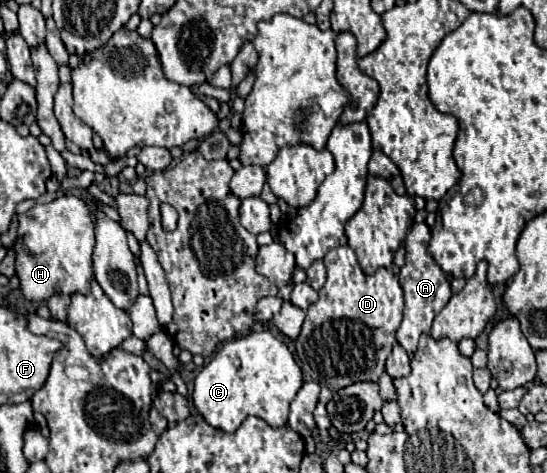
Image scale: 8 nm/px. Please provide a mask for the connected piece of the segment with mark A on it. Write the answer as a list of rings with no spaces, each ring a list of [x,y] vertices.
[[[414,224],[410,234],[406,236],[406,264],[400,268],[400,286],[404,290],[404,318],[402,324],[396,332],[398,344],[408,352],[414,354],[418,346],[418,338],[430,330],[434,316],[444,308],[448,298],[452,296],[450,282],[442,268],[434,262],[434,258],[428,254],[428,238],[430,238],[430,228],[426,224]]]

